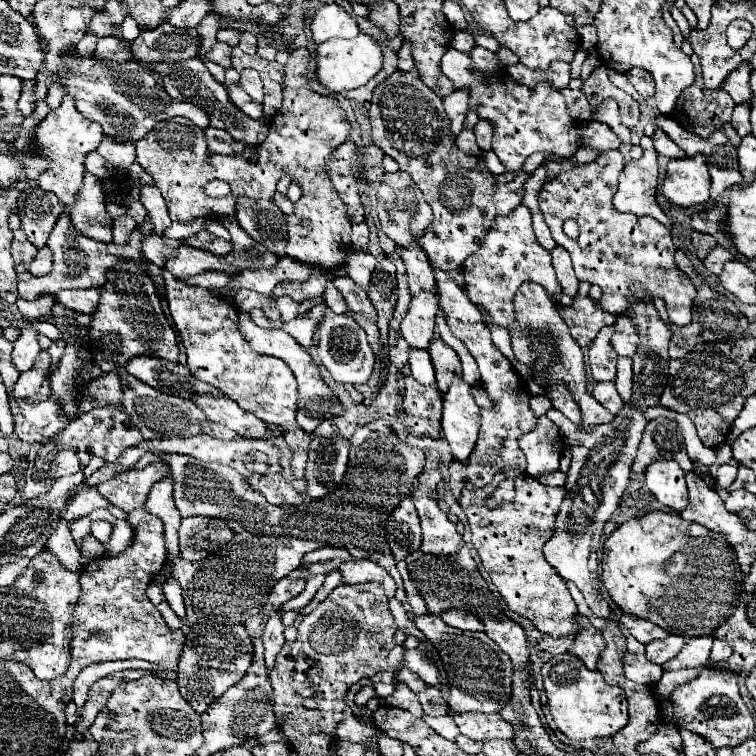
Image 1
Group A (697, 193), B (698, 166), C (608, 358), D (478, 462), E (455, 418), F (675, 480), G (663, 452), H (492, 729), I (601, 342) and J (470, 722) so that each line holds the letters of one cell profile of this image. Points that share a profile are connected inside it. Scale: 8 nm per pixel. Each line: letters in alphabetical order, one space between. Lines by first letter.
A B
C I
D
E
F
G
H J

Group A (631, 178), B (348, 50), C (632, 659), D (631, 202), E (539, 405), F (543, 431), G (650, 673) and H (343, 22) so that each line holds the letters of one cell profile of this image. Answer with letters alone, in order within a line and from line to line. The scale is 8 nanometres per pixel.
A D
B
C G
E
F
H

